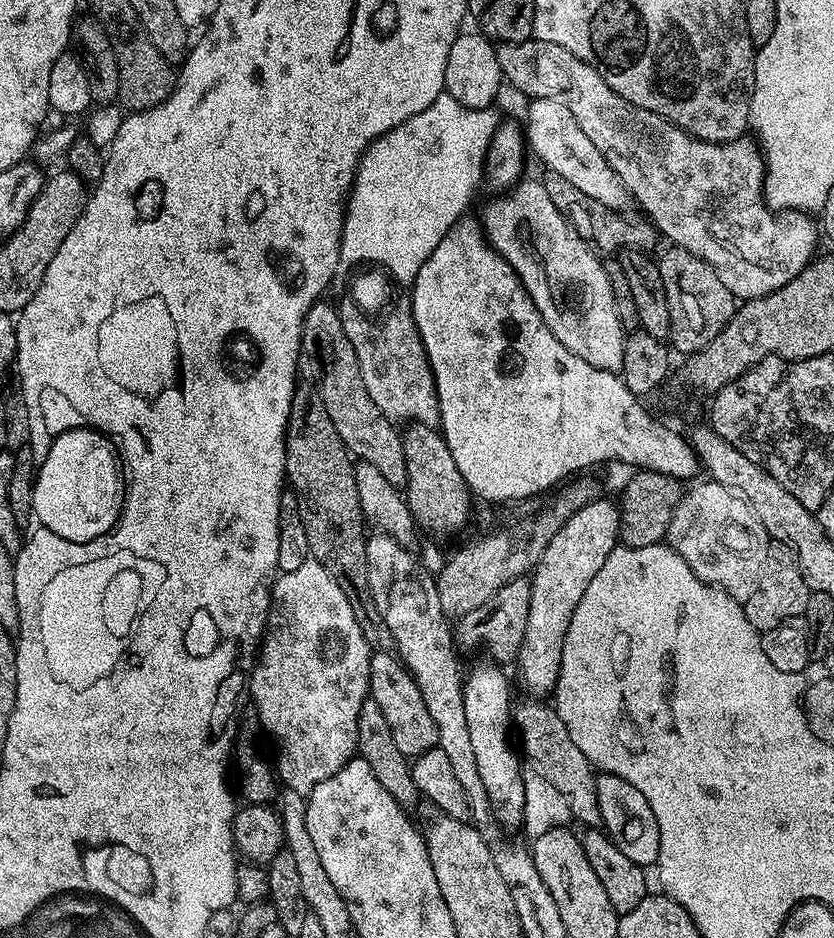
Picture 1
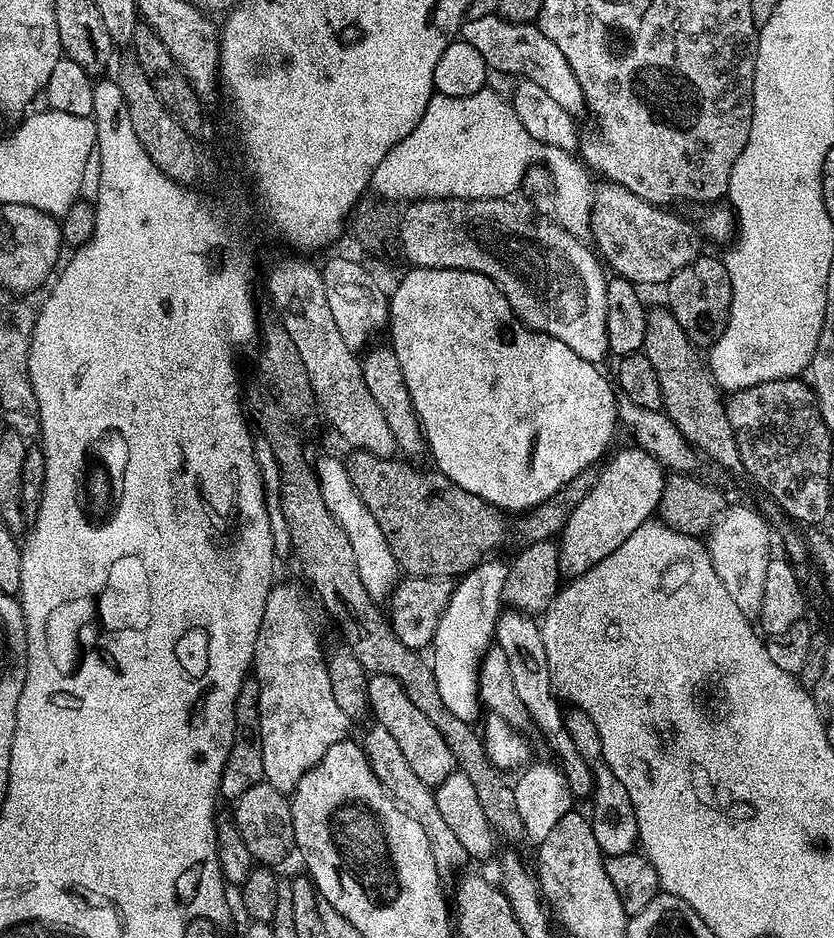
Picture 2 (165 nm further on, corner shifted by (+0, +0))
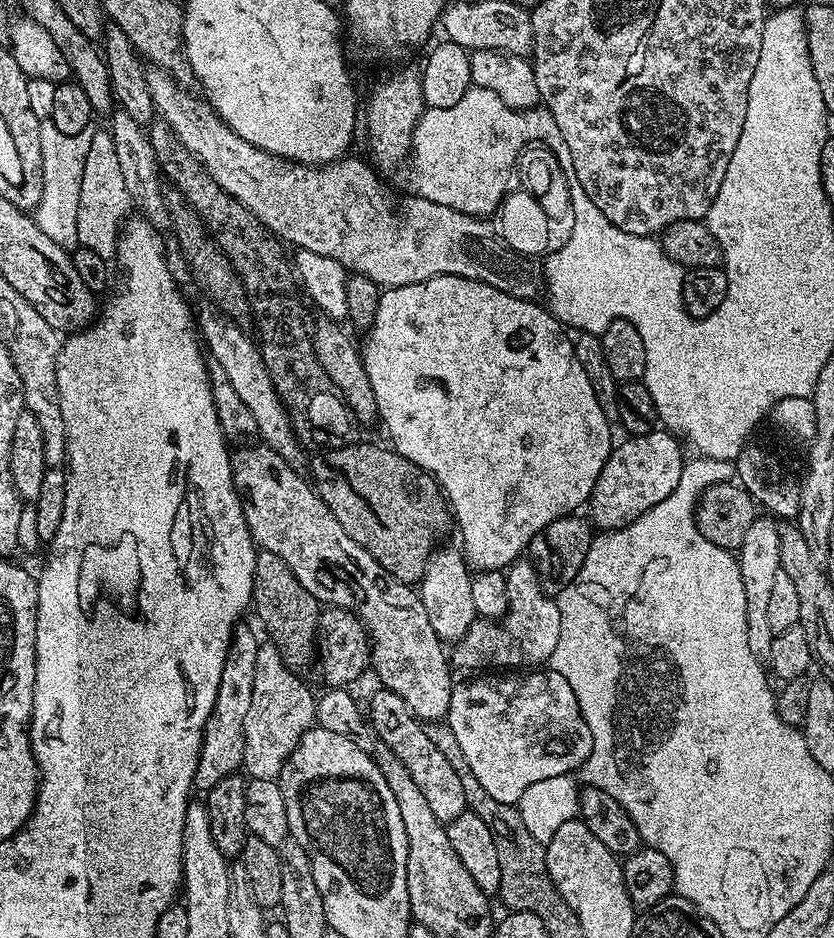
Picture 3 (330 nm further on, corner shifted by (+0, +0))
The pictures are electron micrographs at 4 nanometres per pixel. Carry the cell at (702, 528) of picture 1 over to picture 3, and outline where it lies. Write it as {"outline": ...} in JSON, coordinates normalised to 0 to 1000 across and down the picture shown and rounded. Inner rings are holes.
{"outline":[[[912,549],[899,561],[894,569],[894,578],[885,586],[887,611],[890,620],[894,625],[894,655],[897,656],[897,671],[894,672],[894,684],[899,689],[899,697],[912,706],[920,706],[923,701],[923,689],[927,675],[923,672],[923,662],[918,659],[918,650],[923,643],[923,628],[928,625],[928,612],[935,608],[935,559],[924,549]]]}

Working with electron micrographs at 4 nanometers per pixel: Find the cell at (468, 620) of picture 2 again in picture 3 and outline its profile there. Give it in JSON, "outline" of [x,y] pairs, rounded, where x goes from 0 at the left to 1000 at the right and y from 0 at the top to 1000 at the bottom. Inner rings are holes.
{"outline":[[[522,294],[511,301],[463,307],[456,312],[453,335],[448,335],[448,343],[440,351],[441,364],[434,367],[439,403],[444,403],[444,412],[451,417],[454,451],[465,455],[465,465],[471,469],[469,472],[474,481],[496,493],[507,503],[514,503],[528,517],[546,562],[547,559],[552,562],[554,592],[561,598],[562,607],[571,610],[608,607],[629,592],[639,574],[659,561],[659,557],[687,549],[699,537],[701,541],[710,532],[712,514],[717,514],[717,505],[722,505],[722,497],[727,497],[736,477],[735,453],[712,425],[707,403],[700,401],[698,386],[692,385],[687,359],[680,356],[677,346],[651,323],[616,318],[602,309],[592,309],[592,305],[583,301],[553,294]]]}

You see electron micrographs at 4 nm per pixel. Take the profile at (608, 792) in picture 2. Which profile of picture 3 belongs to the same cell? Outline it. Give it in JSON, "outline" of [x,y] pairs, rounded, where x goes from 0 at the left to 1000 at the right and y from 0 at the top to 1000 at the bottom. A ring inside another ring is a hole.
{"outline":[[[628,714],[622,719],[580,719],[577,725],[562,729],[543,728],[540,740],[540,757],[535,771],[544,778],[549,795],[559,804],[559,812],[566,824],[591,851],[603,857],[622,858],[627,844],[640,834],[665,827],[680,827],[681,819],[694,820],[707,808],[712,787],[683,727],[674,719],[661,714]]]}

